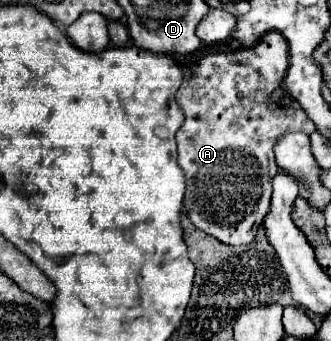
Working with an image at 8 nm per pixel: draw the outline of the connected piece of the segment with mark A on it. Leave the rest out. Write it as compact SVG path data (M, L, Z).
M269 33L255 47L227 51L235 55L211 53L197 63L193 75L185 77L175 99L185 115L183 127L177 131L177 163L185 173L187 191L185 207L195 227L213 235L227 245L249 245L255 239L257 227L269 211L271 181L279 167L275 165L275 145L279 137L295 131L311 135L315 131L313 121L305 111L291 101L283 89L283 77L287 67L287 43L283 35Z

